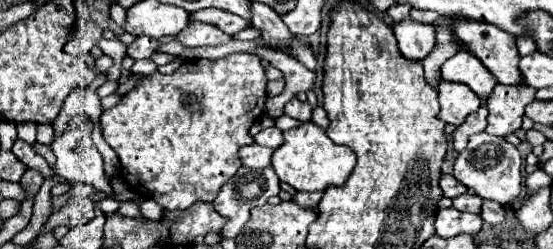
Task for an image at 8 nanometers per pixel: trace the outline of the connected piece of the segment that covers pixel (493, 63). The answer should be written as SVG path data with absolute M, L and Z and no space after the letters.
M451 19L453 31L459 37L461 43L467 45L467 49L495 75L495 79L503 85L521 85L521 73L519 73L519 51L515 47L515 35L509 35L507 31L501 31L499 27L493 27L489 23L477 23L473 19Z

